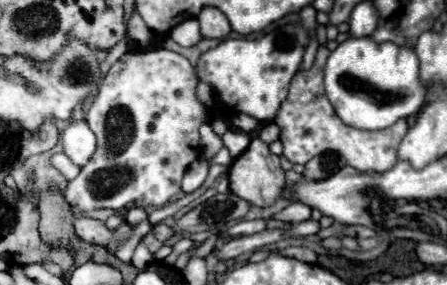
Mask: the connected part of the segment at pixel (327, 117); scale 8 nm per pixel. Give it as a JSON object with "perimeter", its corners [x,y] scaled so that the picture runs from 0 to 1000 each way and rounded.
{"perimeter":[[[716,161],[707,182],[702,232],[694,246],[667,246],[662,267],[649,288],[644,344],[631,358],[613,428],[626,442],[626,491],[635,505],[635,547],[649,568],[685,575],[694,554],[720,540],[720,533],[756,533],[774,554],[783,582],[792,582],[805,604],[841,596],[864,604],[886,575],[886,526],[913,456],[908,414],[890,421],[881,442],[859,456],[801,456],[787,442],[774,442],[738,372],[729,330],[725,330],[725,225],[738,196],[738,175],[729,161]]]}

